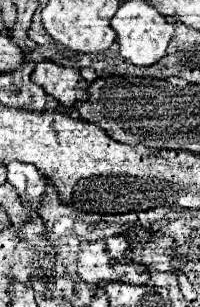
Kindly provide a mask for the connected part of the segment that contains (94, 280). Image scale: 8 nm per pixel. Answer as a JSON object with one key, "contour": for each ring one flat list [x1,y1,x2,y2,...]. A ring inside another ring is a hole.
{"contour":[[124,236,102,238,102,242,92,242,92,244,84,242,80,256,78,256,78,274,88,284,94,284,94,286,100,286,106,282,124,282,124,284,146,286,150,282,150,270,136,262,124,262,124,254,128,254,128,240]]}

